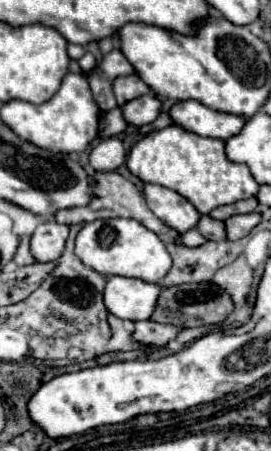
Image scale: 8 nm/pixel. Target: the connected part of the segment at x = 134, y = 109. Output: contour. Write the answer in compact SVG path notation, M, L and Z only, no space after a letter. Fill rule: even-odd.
M148 93L148 95L142 95L142 97L126 103L122 107L122 111L124 111L124 119L130 125L146 125L146 123L156 121L156 117L162 111L162 101L154 93Z

